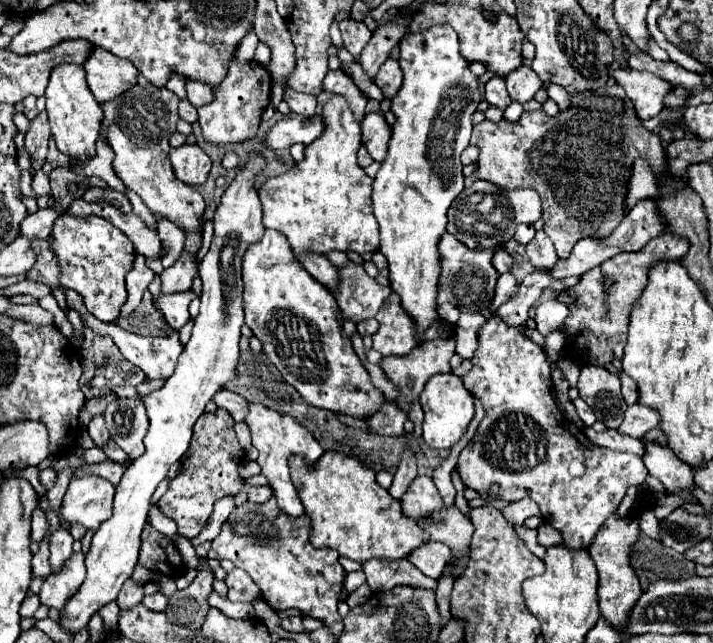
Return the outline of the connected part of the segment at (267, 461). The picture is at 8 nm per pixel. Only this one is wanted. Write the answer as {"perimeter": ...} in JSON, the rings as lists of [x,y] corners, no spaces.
{"perimeter":[[[250,403],[250,413],[246,417],[246,423],[252,431],[252,445],[260,451],[258,457],[258,465],[262,467],[262,475],[268,479],[268,485],[274,491],[274,497],[278,501],[278,507],[290,515],[290,517],[302,517],[304,515],[304,505],[298,499],[298,493],[292,485],[290,479],[290,467],[288,461],[294,455],[300,455],[308,465],[316,465],[318,459],[324,455],[324,449],[318,445],[318,441],[306,431],[306,427],[302,427],[296,419],[292,419],[290,415],[280,415],[274,409],[268,409],[264,405],[258,403]]]}

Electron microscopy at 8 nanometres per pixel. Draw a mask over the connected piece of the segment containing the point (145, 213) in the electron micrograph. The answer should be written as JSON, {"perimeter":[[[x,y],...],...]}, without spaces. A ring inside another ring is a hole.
{"perimeter":[[[126,191],[126,195],[128,195],[128,199],[130,199],[130,203],[132,203],[132,207],[134,207],[134,213],[148,225],[148,227],[156,227],[156,217],[154,217],[154,213],[142,203],[142,199],[134,193],[134,191]]]}

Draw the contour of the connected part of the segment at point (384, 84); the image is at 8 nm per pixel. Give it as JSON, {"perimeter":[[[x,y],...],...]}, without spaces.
{"perimeter":[[[390,57],[390,59],[380,67],[380,71],[378,71],[378,75],[376,75],[376,85],[384,91],[386,99],[392,99],[392,97],[398,93],[398,89],[400,89],[400,85],[402,85],[402,71],[400,71],[400,65],[398,65],[396,59]]]}

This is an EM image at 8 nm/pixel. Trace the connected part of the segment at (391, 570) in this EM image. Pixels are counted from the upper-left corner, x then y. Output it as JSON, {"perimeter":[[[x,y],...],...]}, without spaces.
{"perimeter":[[[372,559],[362,565],[368,585],[372,591],[388,591],[400,585],[410,585],[410,587],[420,587],[420,589],[432,589],[436,591],[438,581],[428,579],[418,567],[408,563],[408,559],[400,561],[378,561]]]}

